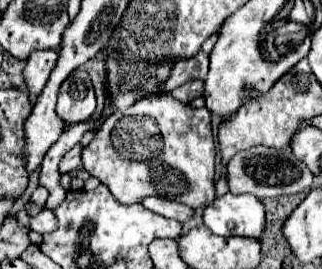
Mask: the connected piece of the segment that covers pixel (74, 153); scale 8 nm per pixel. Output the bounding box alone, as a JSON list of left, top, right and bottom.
[60,145,82,173]

